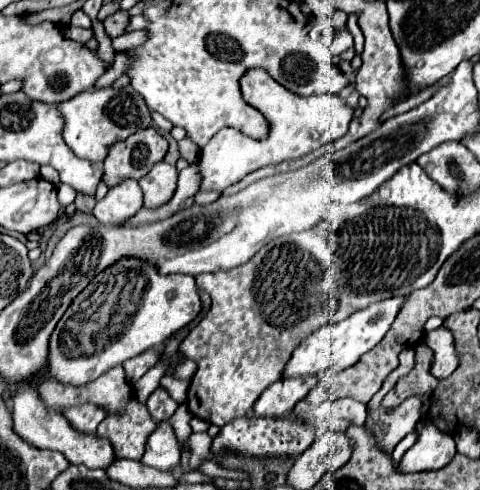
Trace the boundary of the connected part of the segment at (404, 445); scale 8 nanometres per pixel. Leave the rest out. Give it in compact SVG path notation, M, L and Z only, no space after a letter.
M410 433L408 437L404 437L398 445L396 445L396 449L394 449L394 453L392 453L392 457L394 457L394 469L398 469L398 463L400 463L400 459L402 459L402 455L406 453L406 449L414 443L414 433Z

